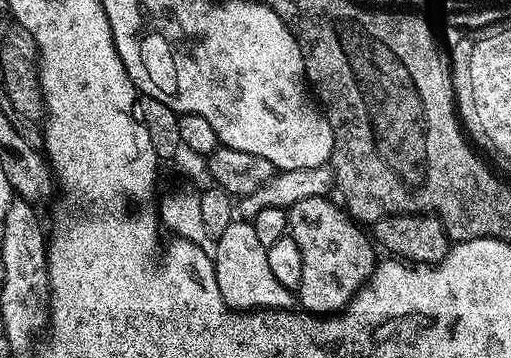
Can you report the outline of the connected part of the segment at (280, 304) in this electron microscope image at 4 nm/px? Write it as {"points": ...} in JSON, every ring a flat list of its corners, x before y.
{"points":[[234,219,226,230,215,240,213,252,215,277,218,289,228,307,236,310,291,310,296,303,295,292,279,284,270,270,266,258,267,248,255,236,251,222]]}

